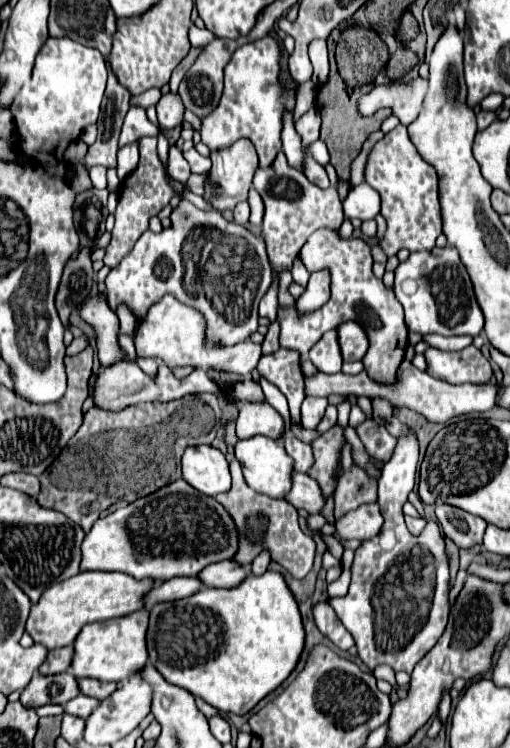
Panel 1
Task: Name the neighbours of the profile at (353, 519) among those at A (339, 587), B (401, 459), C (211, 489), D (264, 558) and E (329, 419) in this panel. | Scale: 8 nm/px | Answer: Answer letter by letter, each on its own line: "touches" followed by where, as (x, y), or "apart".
A: apart
B: touches (382, 524)
C: apart
D: apart
E: apart

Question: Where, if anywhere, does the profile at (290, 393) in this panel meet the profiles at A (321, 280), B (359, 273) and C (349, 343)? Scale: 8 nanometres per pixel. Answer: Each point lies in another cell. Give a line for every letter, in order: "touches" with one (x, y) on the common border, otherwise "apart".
A: apart
B: touches (292, 349)
C: apart

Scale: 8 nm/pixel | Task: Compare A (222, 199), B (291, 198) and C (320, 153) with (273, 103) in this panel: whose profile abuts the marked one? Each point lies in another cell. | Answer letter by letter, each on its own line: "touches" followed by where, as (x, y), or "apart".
A: touches (239, 139)
B: touches (272, 162)
C: apart

